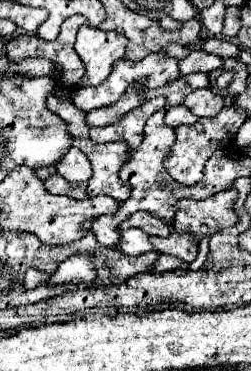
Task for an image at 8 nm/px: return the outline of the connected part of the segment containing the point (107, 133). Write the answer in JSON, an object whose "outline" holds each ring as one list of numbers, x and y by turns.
{"outline":[[155,97,151,101,145,101,133,111,129,111,119,123,109,127,91,127,91,139,95,143,111,143,111,141,123,141,129,145,131,151,137,151,137,147,143,141,143,125,145,121,159,109,165,107,163,97]]}

